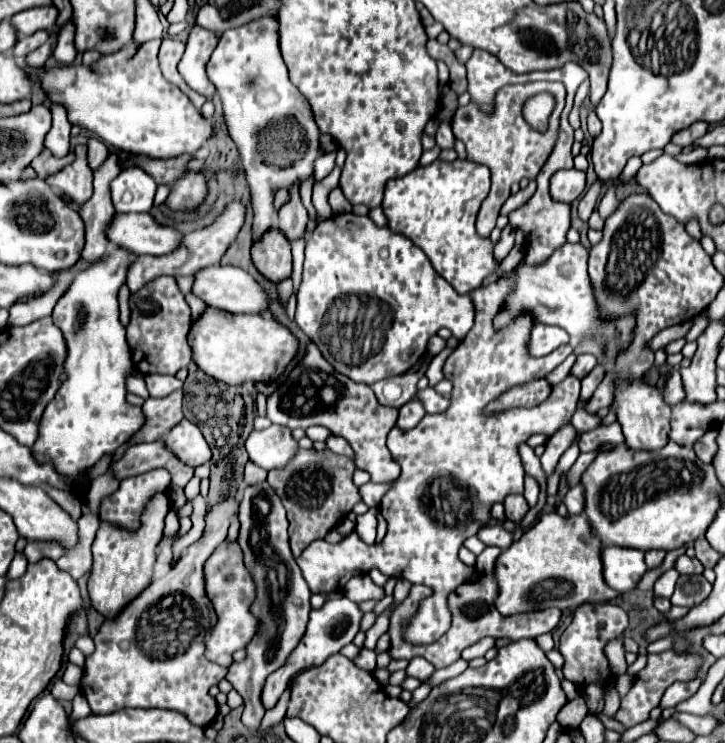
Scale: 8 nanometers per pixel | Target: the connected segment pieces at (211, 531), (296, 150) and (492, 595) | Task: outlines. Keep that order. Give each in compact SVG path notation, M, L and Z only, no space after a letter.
M226 499L214 505L206 513L206 529L204 535L192 543L180 561L160 579L154 579L134 601L130 601L118 615L112 619L104 619L98 633L94 635L94 653L84 661L84 673L80 679L80 693L88 699L94 715L108 715L120 711L124 707L160 707L174 709L184 713L194 725L208 727L216 717L216 699L208 695L212 685L218 685L226 677L226 667L216 665L204 657L206 637L216 625L216 611L206 595L204 581L204 563L214 553L214 549L226 539L226 531L230 525L230 517L236 513L238 501Z
M266 15L248 21L246 25L224 31L218 47L214 49L208 61L208 77L216 85L216 91L222 97L224 119L228 125L228 133L234 139L244 169L246 181L252 189L252 207L254 207L254 239L258 239L264 231L272 227L272 187L290 185L294 179L304 181L314 171L314 159L318 157L318 127L312 117L312 109L308 101L300 95L300 91L290 83L288 71L278 47L278 19Z
M480 575L472 581L464 581L460 587L456 587L450 595L448 595L448 605L450 605L450 613L452 613L452 627L446 635L442 635L442 639L430 643L430 645L414 645L414 643L406 643L402 639L402 635L398 635L398 627L406 627L410 619L414 616L414 611L418 611L418 603L426 597L432 595L432 589L428 587L422 587L422 585L412 585L412 591L408 595L408 599L396 607L396 611L392 613L392 619L390 619L390 639L392 639L392 645L390 645L390 657L392 659L414 659L416 655L418 657L424 657L426 661L430 661L436 669L442 669L442 667L448 667L452 665L456 659L460 659L460 653L474 645L476 641L480 641L482 637L508 637L512 641L516 639L534 639L542 633L548 633L552 631L558 621L560 621L560 615L562 611L560 609L544 609L544 611L528 611L528 613L522 613L522 615L510 615L510 617L504 617L498 613L498 609L494 607L494 599L498 597L498 583L494 583L494 575Z

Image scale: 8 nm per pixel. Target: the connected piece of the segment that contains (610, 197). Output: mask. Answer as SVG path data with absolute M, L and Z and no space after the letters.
M616 183L606 191L606 195L602 197L600 205L598 205L598 213L602 219L608 219L616 209L618 209L618 199L616 199Z

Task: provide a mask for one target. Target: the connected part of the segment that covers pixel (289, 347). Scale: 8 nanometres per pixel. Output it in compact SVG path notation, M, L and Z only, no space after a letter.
M208 307L196 323L192 323L188 343L198 367L228 385L242 385L246 381L268 385L282 375L288 361L292 361L298 353L298 339L274 317L232 315L212 307Z

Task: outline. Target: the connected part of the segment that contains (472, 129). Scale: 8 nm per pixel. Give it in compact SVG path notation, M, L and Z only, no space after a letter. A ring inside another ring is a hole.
M540 81L540 83L526 83L526 85L506 85L498 91L498 95L494 97L494 109L492 113L484 113L474 101L470 101L466 107L458 107L452 119L452 131L456 135L456 139L462 139L466 145L466 153L468 159L480 165L486 165L492 173L492 187L488 197L484 199L480 211L478 211L478 219L476 219L476 231L482 237L488 237L490 231L496 225L496 217L500 211L500 205L506 201L506 197L510 195L510 185L518 183L522 179L536 179L536 175L540 173L544 161L548 159L548 155L552 153L554 141L556 141L556 131L558 131L558 121L560 121L560 113L564 109L564 87L562 83L548 83L548 81ZM538 93L550 93L556 99L554 111L550 115L550 127L548 133L538 133L536 129L532 129L524 115L524 103L538 95Z

